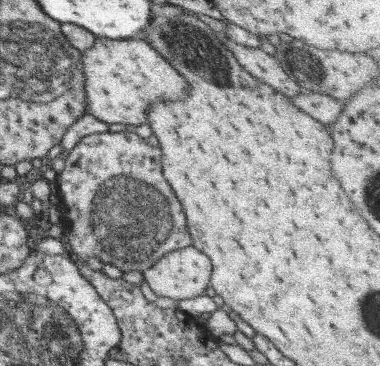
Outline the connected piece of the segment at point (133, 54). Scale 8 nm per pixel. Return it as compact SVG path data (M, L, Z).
M97 38L91 48L81 52L84 111L106 123L122 123L124 126L141 125L143 111L149 101L175 99L183 93L185 81L159 57L145 40L132 38L110 40Z

